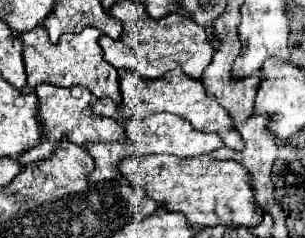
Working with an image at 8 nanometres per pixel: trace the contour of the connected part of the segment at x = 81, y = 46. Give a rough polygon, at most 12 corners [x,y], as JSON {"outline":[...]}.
{"outline":[[42,26],[20,34],[30,94],[36,84],[84,86],[120,104],[118,70],[100,32],[50,44]]}

